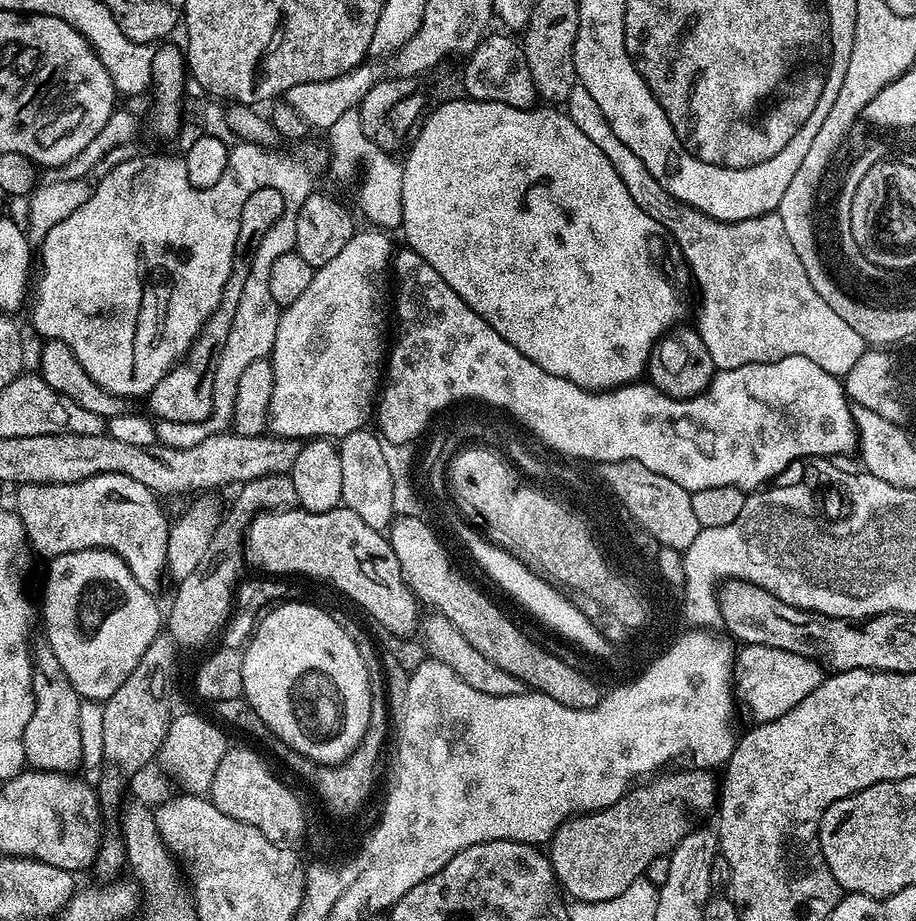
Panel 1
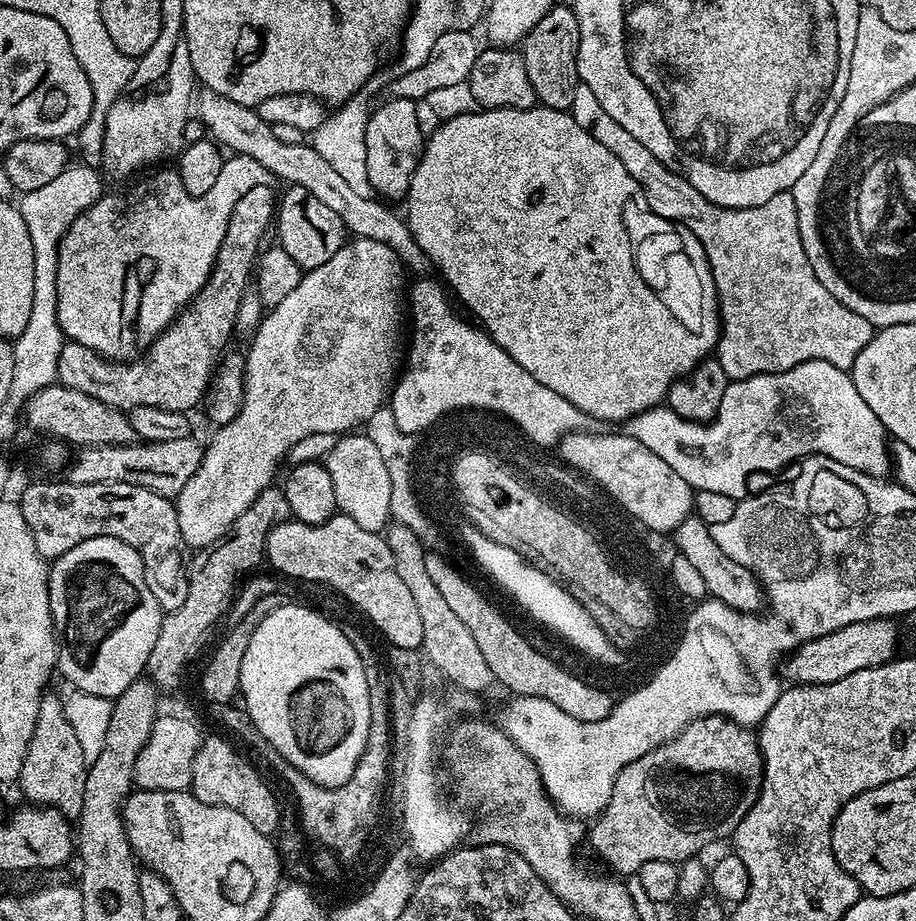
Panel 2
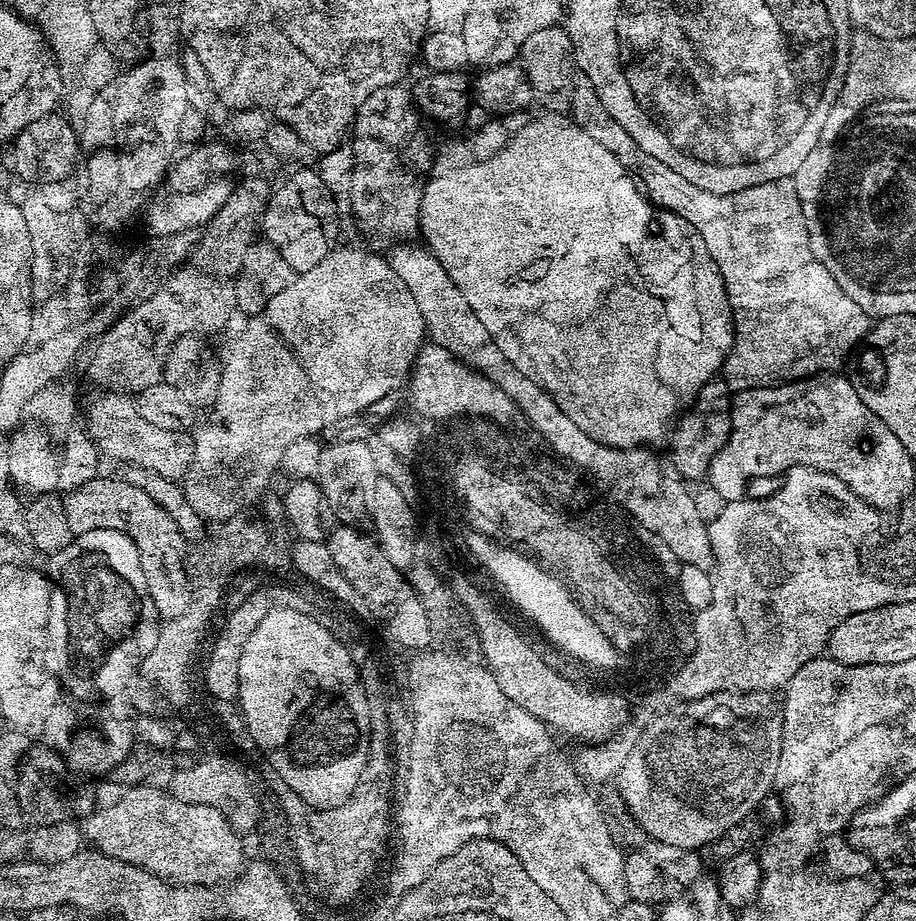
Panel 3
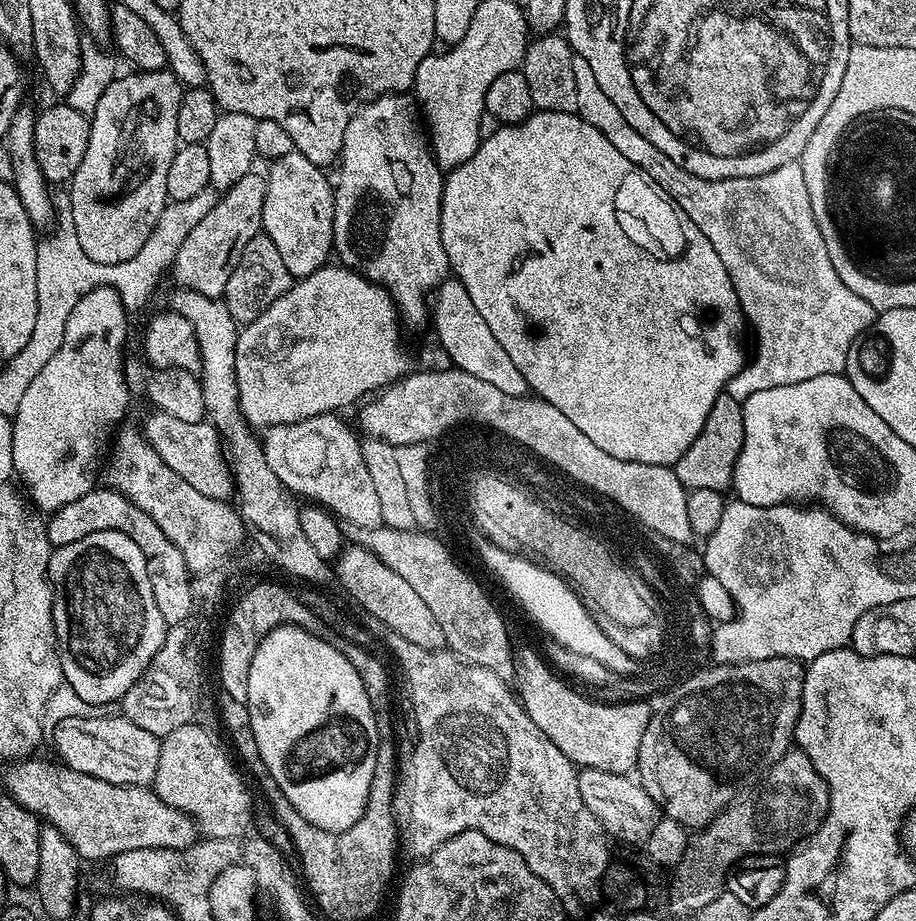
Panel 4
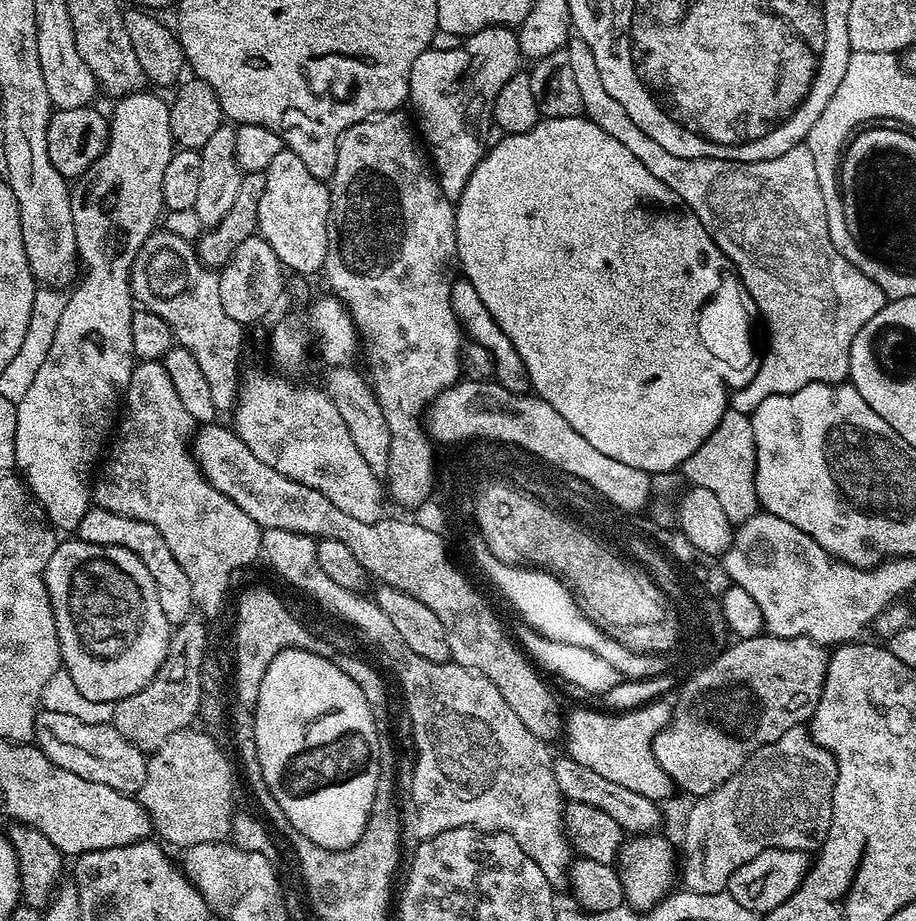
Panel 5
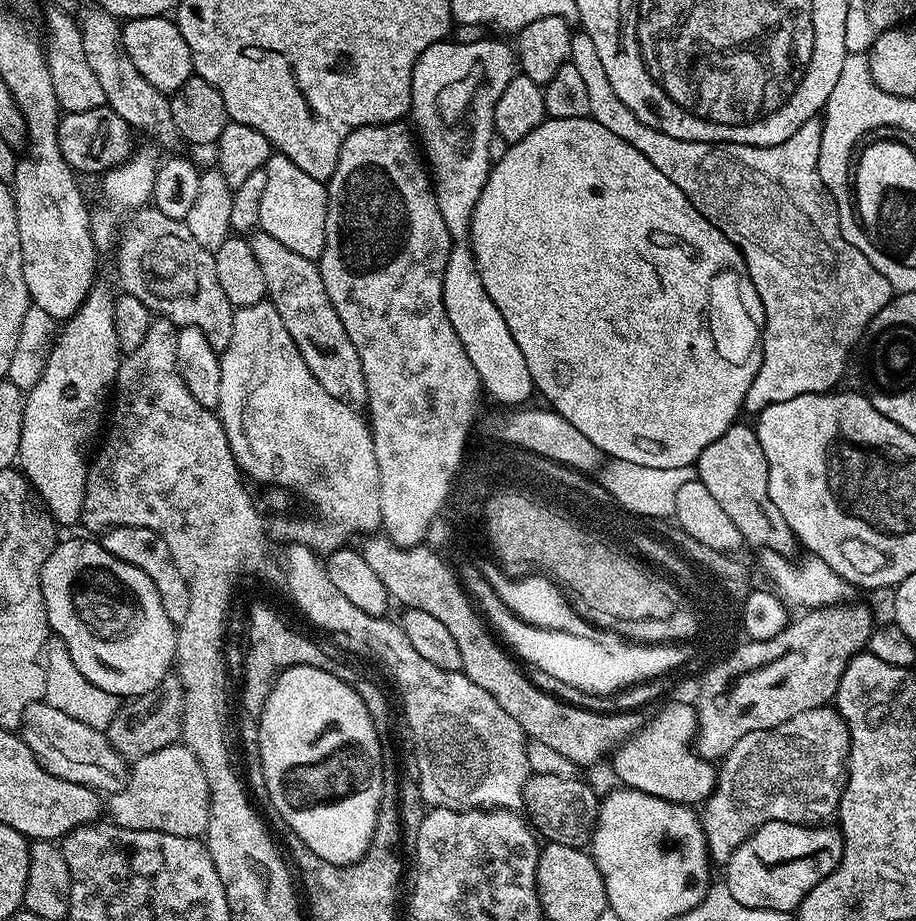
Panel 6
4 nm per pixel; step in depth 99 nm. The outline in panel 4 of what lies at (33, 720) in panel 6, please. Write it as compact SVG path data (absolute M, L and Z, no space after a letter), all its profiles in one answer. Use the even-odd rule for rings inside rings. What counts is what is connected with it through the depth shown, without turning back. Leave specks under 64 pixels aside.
M123 714L102 718L66 718L50 732L59 759L68 768L111 784L133 784L139 788L151 785L158 770L161 737L134 726Z

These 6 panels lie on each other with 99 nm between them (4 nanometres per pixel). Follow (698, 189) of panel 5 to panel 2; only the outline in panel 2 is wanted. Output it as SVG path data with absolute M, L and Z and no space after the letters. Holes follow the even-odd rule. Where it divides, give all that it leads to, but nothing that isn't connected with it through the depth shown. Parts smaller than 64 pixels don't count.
M577 83L574 90L574 102L570 109L574 122L590 134L590 138L602 142L626 170L630 170L638 186L644 191L644 201L654 214L667 220L674 220L681 228L693 232L702 242L708 265L714 278L716 297L720 303L720 340L715 346L715 359L720 361L722 370L726 370L729 381L745 380L758 374L774 374L785 372L802 362L821 360L830 362L830 366L851 369L854 358L862 354L864 347L874 335L874 329L862 314L854 314L822 282L818 282L818 274L814 274L814 266L810 266L810 258L806 258L806 250L802 250L802 238L798 230L798 212L794 206L791 192L780 192L774 200L762 202L762 206L749 208L723 208L698 194L694 186L684 176L671 172L642 142L630 138L606 110L602 110L598 98L594 98L590 86Z

